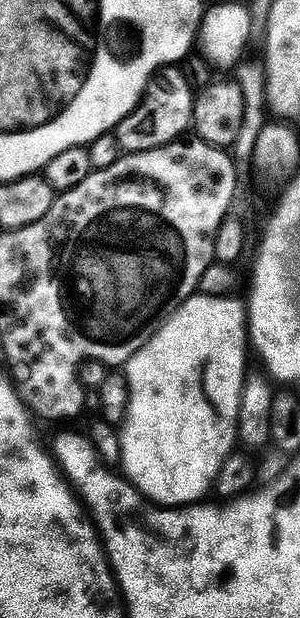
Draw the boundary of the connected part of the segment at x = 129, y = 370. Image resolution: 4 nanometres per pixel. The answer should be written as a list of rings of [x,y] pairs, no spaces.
[[[192,297],[189,301],[185,301],[177,309],[177,313],[173,313],[173,317],[169,317],[169,321],[165,321],[165,325],[153,337],[153,341],[149,341],[149,345],[145,345],[145,349],[138,351],[125,365],[125,378],[131,396],[129,397],[129,413],[121,424],[120,431],[123,432],[119,435],[119,459],[123,462],[121,471],[127,482],[133,484],[144,499],[160,508],[189,507],[206,500],[212,494],[217,481],[217,473],[221,473],[221,465],[225,465],[225,461],[236,450],[239,438],[239,406],[243,396],[243,382],[247,380],[249,374],[243,350],[248,350],[249,336],[248,308],[242,298],[241,300],[235,298],[204,298],[201,301],[203,303],[198,303],[199,299]]]

